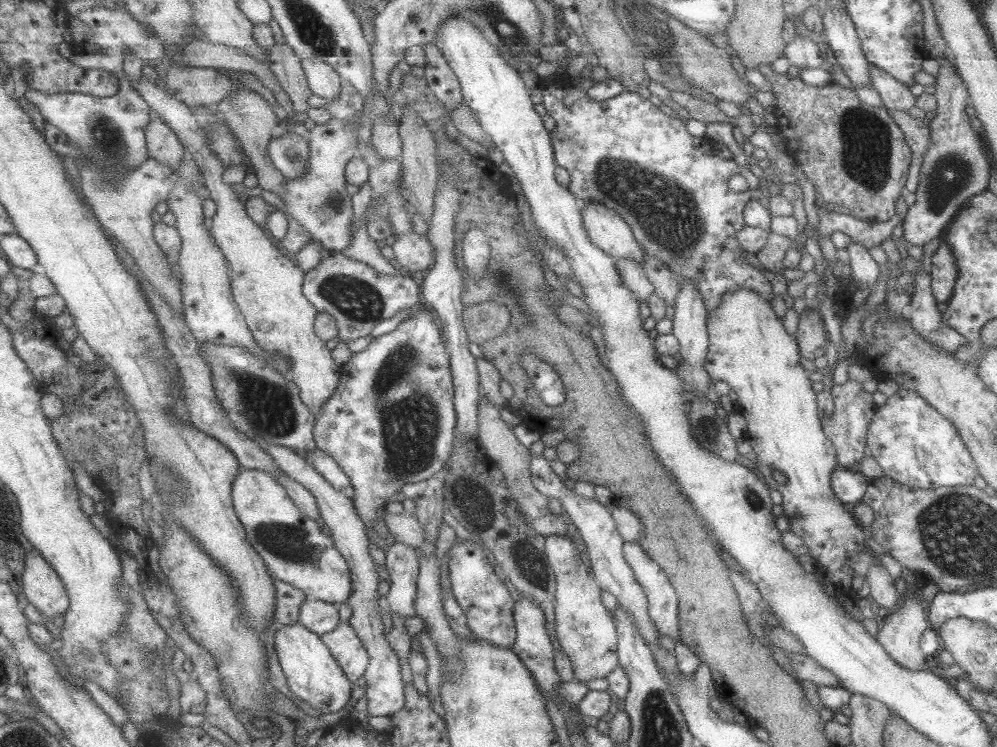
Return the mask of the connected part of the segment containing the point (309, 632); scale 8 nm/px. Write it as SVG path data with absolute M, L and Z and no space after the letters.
M298 622L292 626L282 626L277 632L276 642L283 671L291 690L298 697L324 714L340 712L350 704L354 683L332 653L332 649L324 642L323 635Z

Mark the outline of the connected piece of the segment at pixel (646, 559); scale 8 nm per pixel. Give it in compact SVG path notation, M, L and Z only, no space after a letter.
M625 542L623 556L646 594L649 603L648 615L650 615L650 619L654 621L654 625L658 629L658 636L670 636L675 642L680 642L682 634L680 634L679 598L676 597L675 589L672 588L671 582L668 581L667 574L660 569L660 566L652 560L637 542Z

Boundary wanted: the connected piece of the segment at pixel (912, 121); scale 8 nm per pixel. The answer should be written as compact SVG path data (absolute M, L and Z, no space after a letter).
M888 112L893 117L896 124L898 124L898 127L902 129L906 142L911 148L912 160L910 169L908 170L905 187L911 193L916 193L922 161L924 161L924 155L926 155L926 151L928 151L928 147L930 147L930 143L932 143L932 138L930 138L931 130L928 126L928 121L912 118L908 112Z

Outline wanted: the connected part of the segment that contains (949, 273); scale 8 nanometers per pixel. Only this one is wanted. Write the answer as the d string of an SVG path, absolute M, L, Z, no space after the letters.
M942 242L932 255L931 289L937 302L947 302L952 298L958 267L956 257L948 243Z

